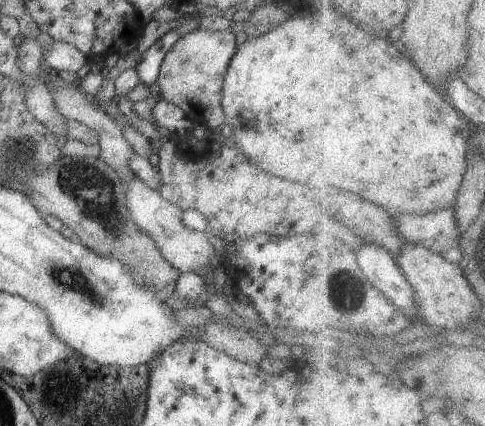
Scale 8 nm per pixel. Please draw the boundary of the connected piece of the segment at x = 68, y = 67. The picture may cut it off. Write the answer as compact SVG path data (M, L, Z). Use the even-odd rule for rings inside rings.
M52 42L43 54L44 64L53 72L80 72L87 64L87 56L65 42Z

